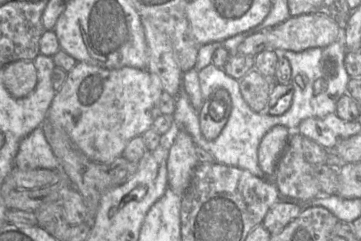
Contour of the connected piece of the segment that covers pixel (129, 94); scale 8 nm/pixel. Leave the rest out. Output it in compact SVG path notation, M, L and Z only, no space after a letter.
M78 62L56 93L47 120L62 128L90 160L110 164L123 155L133 138L152 127L163 91L159 78L148 69L105 69Z

